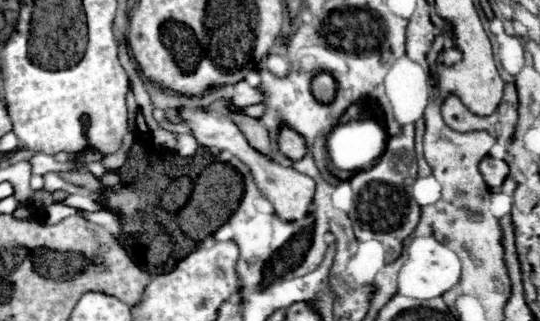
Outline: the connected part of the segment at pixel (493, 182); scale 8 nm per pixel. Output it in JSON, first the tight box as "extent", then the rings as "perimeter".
{"extent":[478,156,508,188],"perimeter":[[[486,156],[478,164],[478,170],[490,188],[498,188],[504,182],[504,178],[508,176],[508,164],[504,160],[498,160],[492,156]]]}

